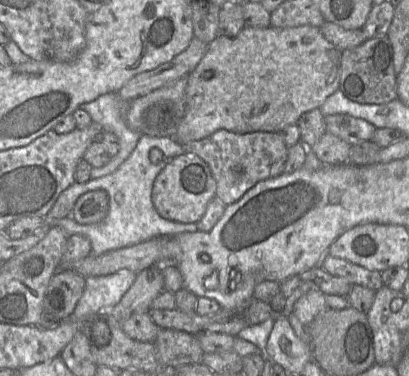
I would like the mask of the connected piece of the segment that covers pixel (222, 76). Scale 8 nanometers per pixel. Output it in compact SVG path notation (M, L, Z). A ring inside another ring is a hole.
M310 25L245 27L234 37L218 35L186 78L184 114L173 138L184 145L221 129L241 134L281 132L285 127L297 124L304 113L319 108L339 88L341 53L326 40L320 28Z

